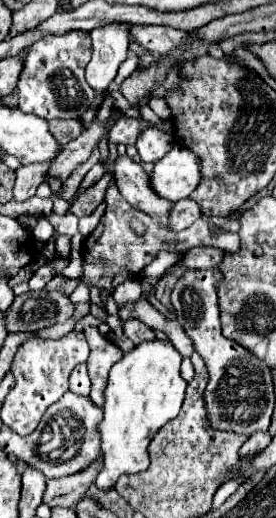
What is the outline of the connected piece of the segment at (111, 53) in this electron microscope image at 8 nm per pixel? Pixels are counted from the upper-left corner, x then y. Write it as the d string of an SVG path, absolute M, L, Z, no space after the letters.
M113 23L93 29L91 39L93 39L93 57L85 69L85 79L95 91L95 101L79 117L83 127L89 127L89 123L95 119L99 105L103 103L107 91L111 89L119 65L127 57L127 49L131 43L129 23Z

